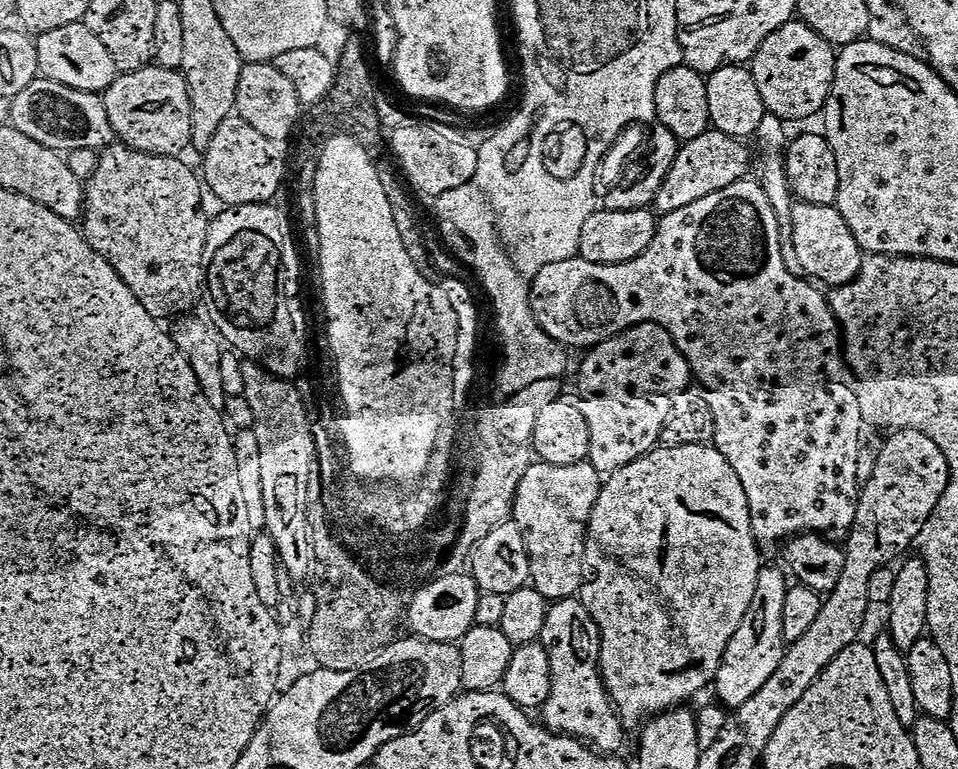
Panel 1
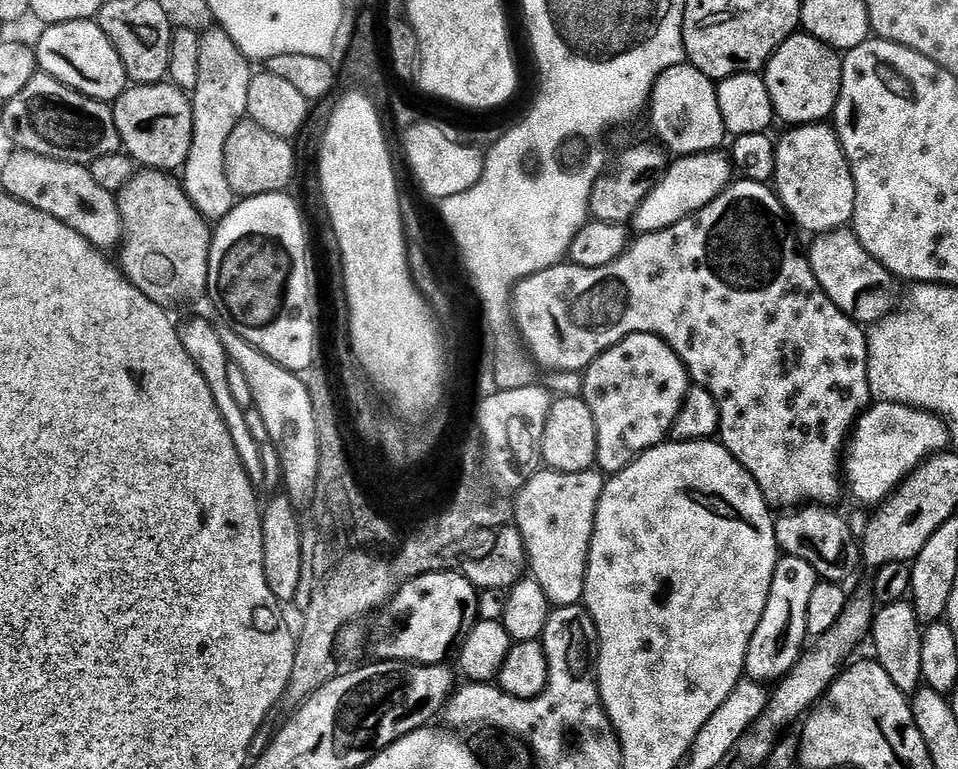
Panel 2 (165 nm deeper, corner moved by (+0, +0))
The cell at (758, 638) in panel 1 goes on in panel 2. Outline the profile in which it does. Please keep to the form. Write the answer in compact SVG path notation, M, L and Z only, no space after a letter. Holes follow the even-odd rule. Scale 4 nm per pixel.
M781 555L774 570L774 582L770 582L770 598L766 602L762 622L758 622L758 630L754 630L754 638L750 638L750 650L746 650L744 670L747 679L779 682L800 660L806 648L804 640L809 639L806 630L806 609L810 606L810 594L814 594L816 583L818 577L810 562Z

